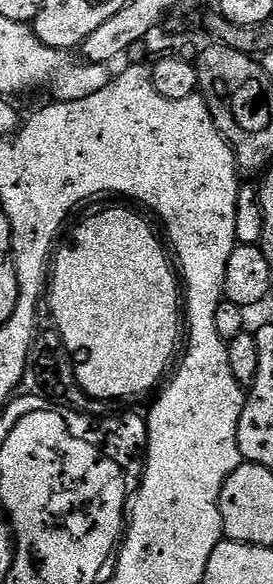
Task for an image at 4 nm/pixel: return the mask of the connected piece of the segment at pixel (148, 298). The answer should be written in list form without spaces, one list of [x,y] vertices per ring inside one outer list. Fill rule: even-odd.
[[[104,210],[86,219],[73,232],[72,240],[55,253],[48,302],[56,306],[56,317],[64,326],[68,345],[80,358],[80,382],[92,394],[101,394],[105,404],[111,404],[115,398],[155,391],[161,385],[160,377],[168,361],[177,357],[176,345],[182,342],[182,286],[173,263],[168,263],[169,251],[162,238],[161,242],[151,224],[134,211]]]

